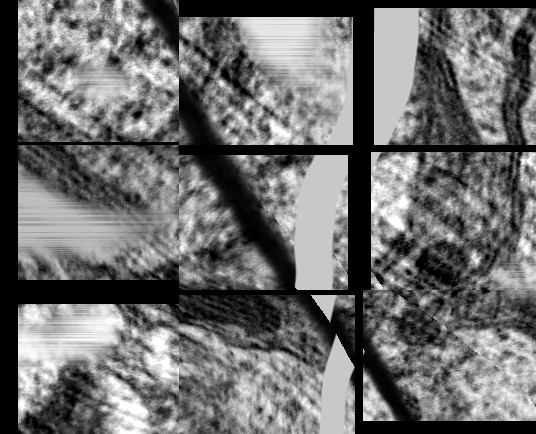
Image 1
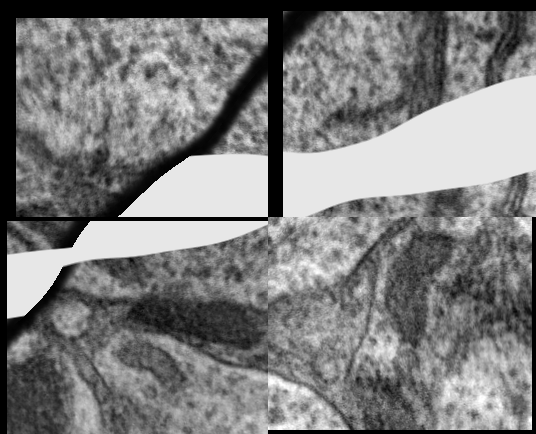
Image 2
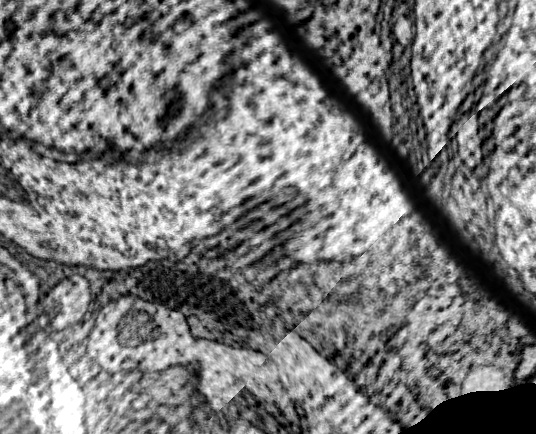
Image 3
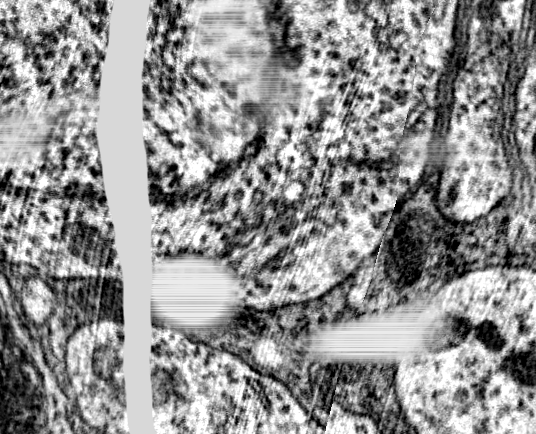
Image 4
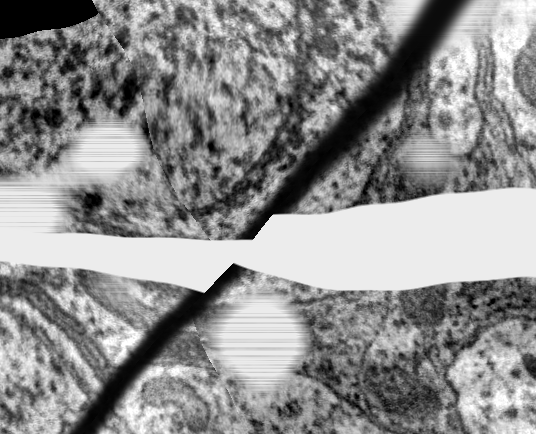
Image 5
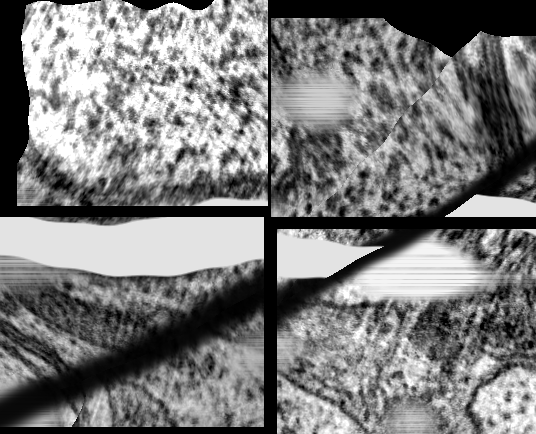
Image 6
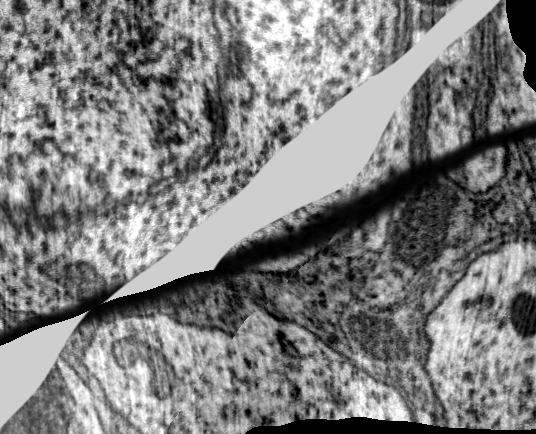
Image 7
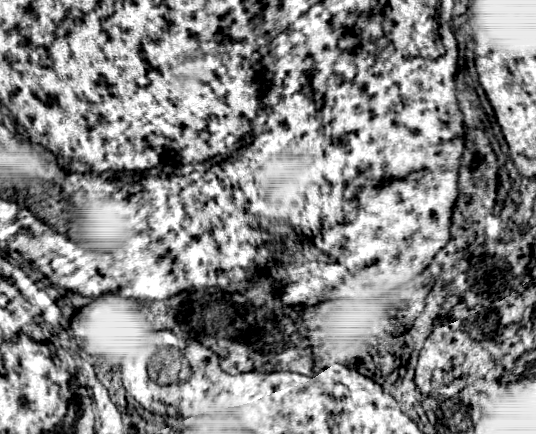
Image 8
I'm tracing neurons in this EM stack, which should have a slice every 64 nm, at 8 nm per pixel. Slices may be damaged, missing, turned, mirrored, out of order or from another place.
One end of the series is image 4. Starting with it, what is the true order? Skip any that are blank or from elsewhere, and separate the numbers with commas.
4, 7, 5, 2, 6, 1, 8, 3

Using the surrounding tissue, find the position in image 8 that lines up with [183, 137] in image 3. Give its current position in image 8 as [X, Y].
[224, 147]

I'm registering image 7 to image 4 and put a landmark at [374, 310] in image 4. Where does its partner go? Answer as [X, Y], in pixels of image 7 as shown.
[390, 288]

